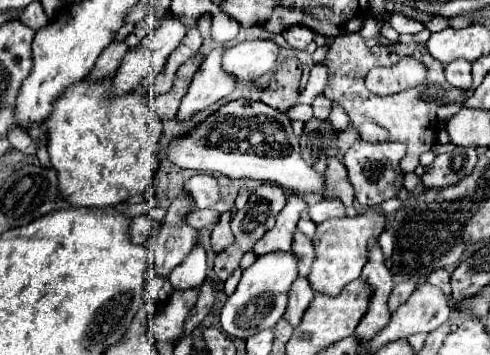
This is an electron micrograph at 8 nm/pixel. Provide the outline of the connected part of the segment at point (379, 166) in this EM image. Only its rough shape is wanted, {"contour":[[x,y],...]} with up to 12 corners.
{"contour":[[363,142],[343,164],[363,208],[399,192],[397,142]]}

